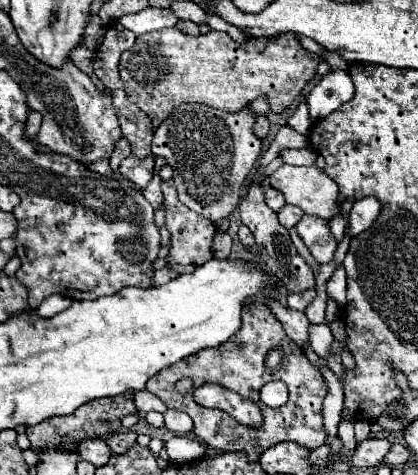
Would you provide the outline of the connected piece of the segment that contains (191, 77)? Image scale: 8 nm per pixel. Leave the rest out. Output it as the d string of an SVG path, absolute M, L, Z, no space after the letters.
M171 27L159 31L159 43L135 43L133 49L125 51L119 61L119 73L129 99L135 101L151 117L153 127L159 127L167 119L171 109L191 101L233 113L239 111L241 107L247 107L259 95L267 95L271 99L271 111L279 113L287 105L291 105L293 99L303 91L305 83L313 79L319 61L321 61L319 55L309 53L301 47L295 33L247 39L245 43L237 43L225 31L209 31L205 35L191 37L179 31L177 27Z

